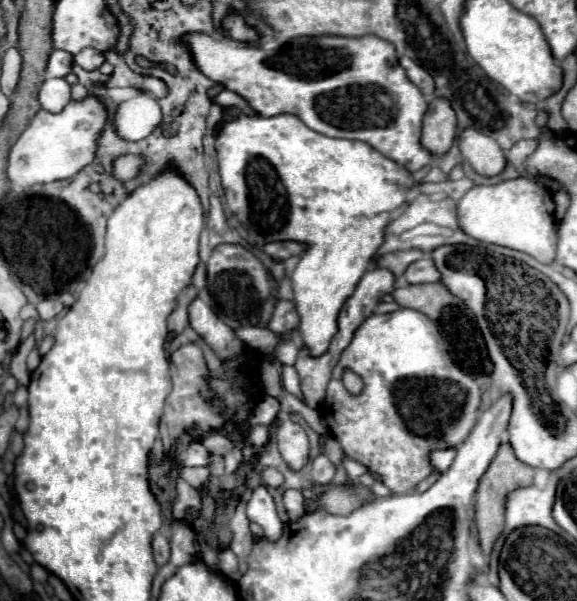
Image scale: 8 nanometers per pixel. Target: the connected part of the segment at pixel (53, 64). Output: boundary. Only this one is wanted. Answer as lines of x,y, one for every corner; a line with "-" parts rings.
52,50
50,58
48,58
48,66
46,66
46,74
48,76
66,76
72,70
72,54
64,52
64,50

